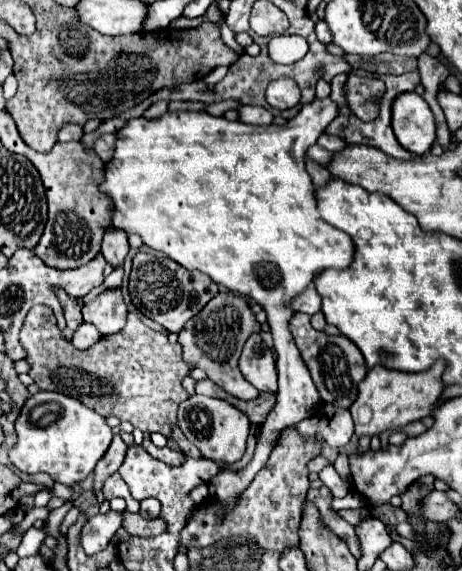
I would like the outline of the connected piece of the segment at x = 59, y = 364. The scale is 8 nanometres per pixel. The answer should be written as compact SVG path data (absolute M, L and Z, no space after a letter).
M35 306L21 326L19 342L27 352L29 376L39 390L77 398L99 416L117 416L143 432L161 432L169 438L177 422L177 406L189 396L181 380L191 366L183 362L181 346L169 344L167 334L151 330L135 314L127 316L127 324L121 332L101 336L91 348L77 350L57 330L53 310L49 306Z

